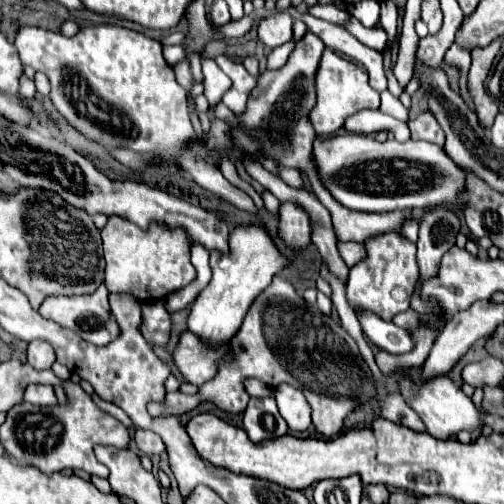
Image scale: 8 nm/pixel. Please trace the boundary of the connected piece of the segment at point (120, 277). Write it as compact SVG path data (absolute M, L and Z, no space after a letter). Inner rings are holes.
M111 216L101 230L105 252L105 286L115 294L131 294L139 302L163 300L167 294L185 288L195 280L195 268L189 262L189 242L183 230L167 230L151 224L147 232L131 222Z

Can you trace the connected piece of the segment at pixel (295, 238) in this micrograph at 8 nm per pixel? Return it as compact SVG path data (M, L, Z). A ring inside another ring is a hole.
M285 202L281 204L281 218L279 218L279 238L291 250L303 250L309 246L311 226L309 216L297 204Z

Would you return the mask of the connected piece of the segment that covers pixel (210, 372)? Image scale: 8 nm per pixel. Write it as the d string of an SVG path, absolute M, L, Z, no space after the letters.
M181 332L175 350L171 352L175 368L181 372L185 382L201 386L215 376L217 360L229 350L229 346L221 346L217 350L207 350L199 338L191 332Z

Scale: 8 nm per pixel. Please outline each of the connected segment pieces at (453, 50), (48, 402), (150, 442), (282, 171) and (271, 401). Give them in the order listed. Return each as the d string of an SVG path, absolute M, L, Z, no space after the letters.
M453 44L453 46L447 50L447 54L445 54L445 62L455 64L455 66L461 68L461 96L463 96L463 98L467 100L467 104L473 108L473 102L471 102L471 98L469 98L469 94L467 94L467 86L465 86L465 82L467 82L467 72L469 72L469 66L471 66L471 54L469 54L467 50L459 48L457 44Z
M43 384L27 386L23 400L29 402L29 404L37 404L37 406L53 406L53 404L57 404L53 386L43 386Z
M135 428L135 444L145 454L161 454L165 450L163 440L155 432L143 428Z
M278 163L279 176L283 178L289 186L303 186L303 178L301 178L301 172L295 170L295 168L287 168Z
M251 398L247 410L243 412L243 428L251 442L279 438L287 434L287 422L277 412L275 398Z

